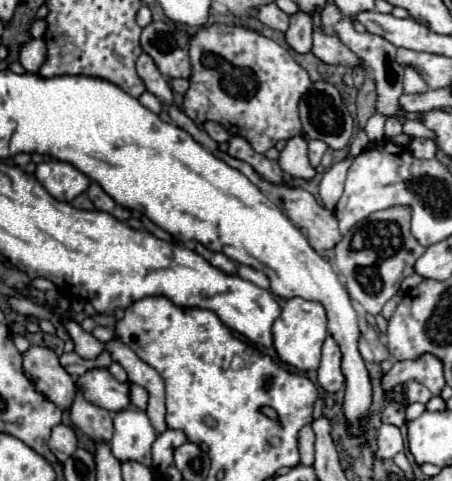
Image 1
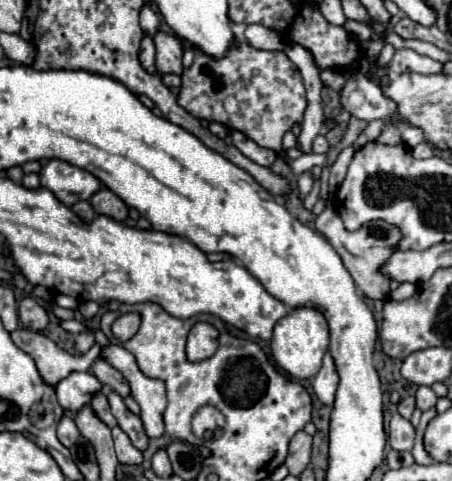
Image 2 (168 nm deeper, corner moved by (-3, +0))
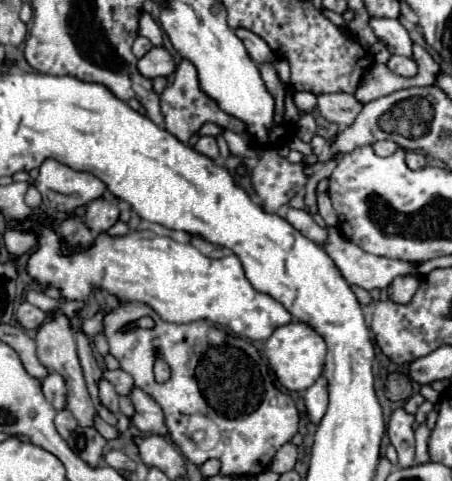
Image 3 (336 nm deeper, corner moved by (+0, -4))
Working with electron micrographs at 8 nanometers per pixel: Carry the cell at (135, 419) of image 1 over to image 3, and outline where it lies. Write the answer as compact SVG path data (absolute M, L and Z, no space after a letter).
M105 378L99 380L99 400L103 406L107 406L111 412L117 412L119 410L119 396L113 388L113 384Z

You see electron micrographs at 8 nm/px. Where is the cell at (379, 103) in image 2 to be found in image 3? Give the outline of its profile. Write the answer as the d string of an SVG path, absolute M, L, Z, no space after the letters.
M339 92L339 94L321 94L317 98L317 108L325 120L349 126L363 108L363 104L359 104L355 96Z

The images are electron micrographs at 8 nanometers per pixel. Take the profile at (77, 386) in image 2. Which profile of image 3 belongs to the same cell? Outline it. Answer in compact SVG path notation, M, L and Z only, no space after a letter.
M57 372L47 374L41 380L41 388L43 388L43 396L53 404L55 410L63 410L65 408L67 388L65 388L65 380Z

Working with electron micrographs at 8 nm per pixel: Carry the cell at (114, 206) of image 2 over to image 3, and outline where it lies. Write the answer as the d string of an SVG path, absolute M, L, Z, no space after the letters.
M99 198L87 206L87 214L83 220L91 232L101 234L107 232L119 220L119 208L113 202Z

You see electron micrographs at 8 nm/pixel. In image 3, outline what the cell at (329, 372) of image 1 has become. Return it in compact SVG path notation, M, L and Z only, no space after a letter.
M321 376L311 388L305 390L303 400L305 400L309 420L313 424L319 424L319 420L325 416L327 410L327 380Z

